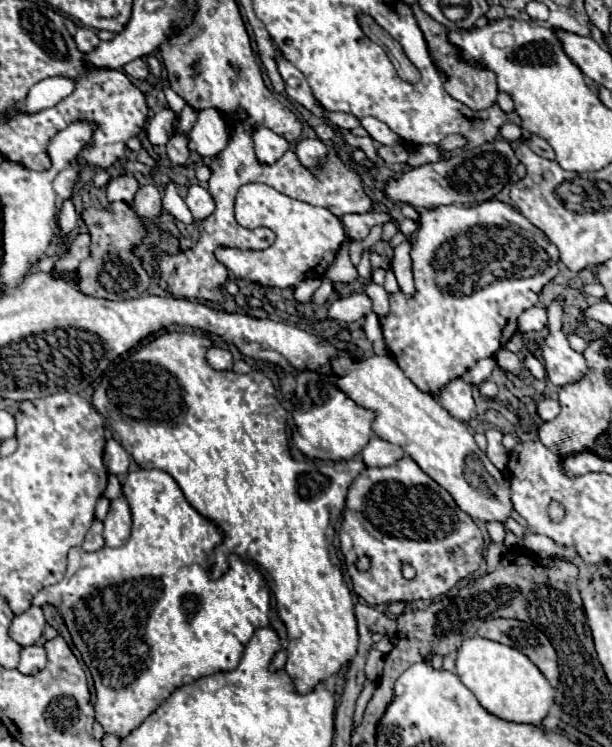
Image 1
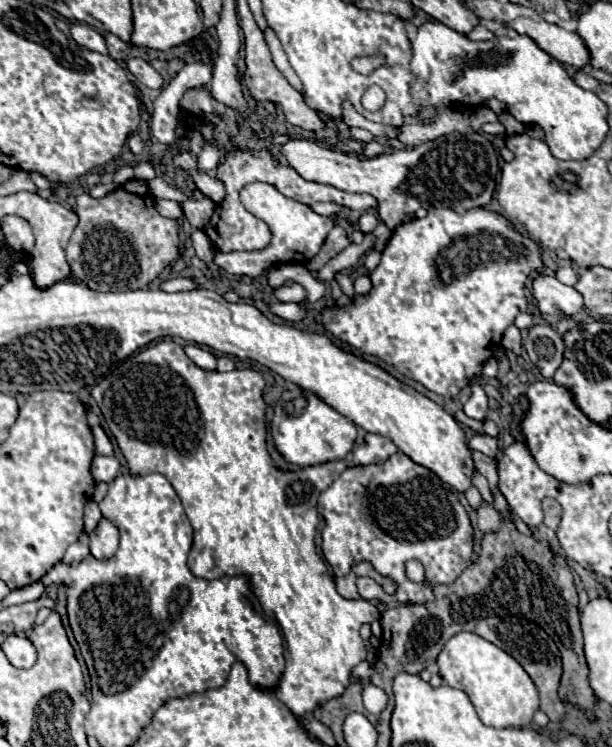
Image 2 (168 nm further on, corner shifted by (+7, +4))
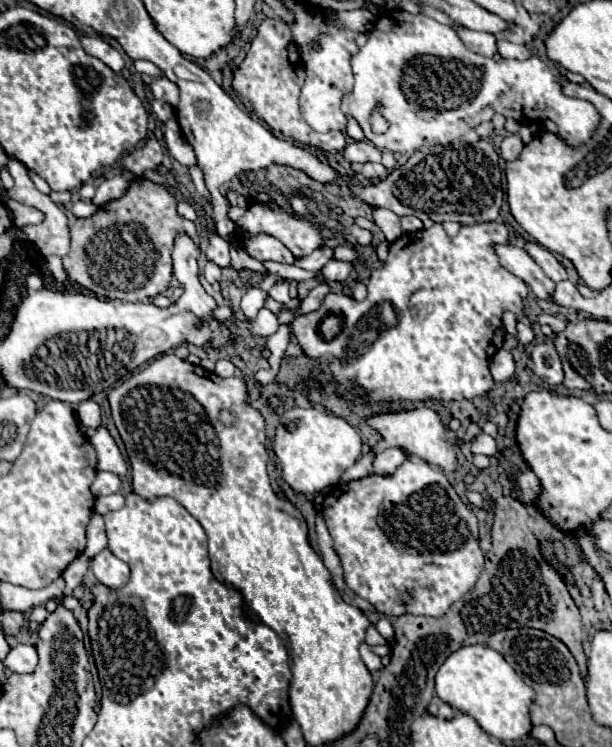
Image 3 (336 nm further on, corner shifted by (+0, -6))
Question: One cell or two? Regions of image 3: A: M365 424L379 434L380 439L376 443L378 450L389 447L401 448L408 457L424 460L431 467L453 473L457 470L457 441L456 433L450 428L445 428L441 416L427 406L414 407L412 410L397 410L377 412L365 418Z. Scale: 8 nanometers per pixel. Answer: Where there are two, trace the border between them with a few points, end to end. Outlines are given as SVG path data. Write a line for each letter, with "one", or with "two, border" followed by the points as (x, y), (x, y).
A: one

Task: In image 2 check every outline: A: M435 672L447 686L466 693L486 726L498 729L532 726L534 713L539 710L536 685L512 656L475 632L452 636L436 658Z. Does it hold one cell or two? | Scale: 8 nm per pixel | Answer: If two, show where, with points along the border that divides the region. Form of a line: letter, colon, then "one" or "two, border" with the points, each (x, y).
A: one

